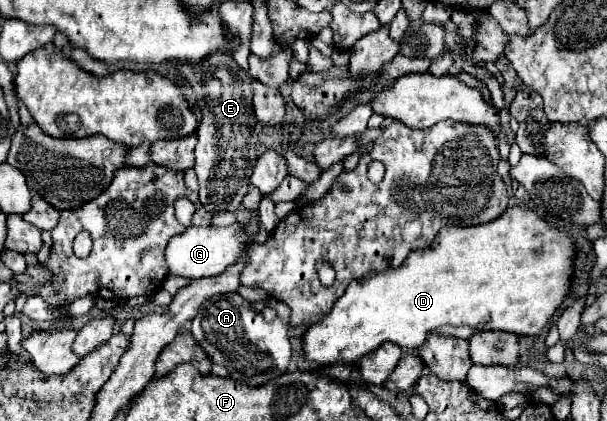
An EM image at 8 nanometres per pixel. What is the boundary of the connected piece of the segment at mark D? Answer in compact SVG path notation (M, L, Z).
M511 206L501 218L479 226L445 226L435 236L431 248L411 252L399 268L353 280L335 302L331 314L311 326L303 336L305 356L321 366L333 362L349 364L377 350L383 342L395 342L401 348L419 348L431 332L459 338L469 338L481 330L537 336L571 292L575 252L575 240L565 230L551 226L527 206Z

